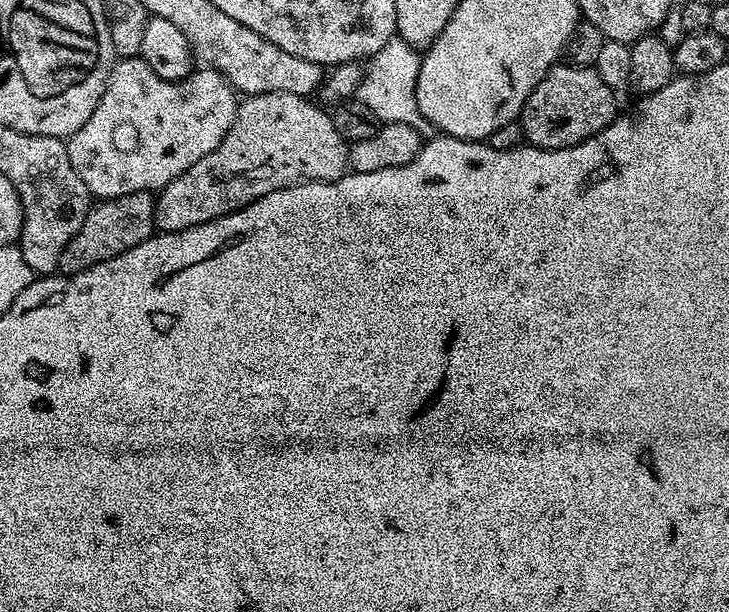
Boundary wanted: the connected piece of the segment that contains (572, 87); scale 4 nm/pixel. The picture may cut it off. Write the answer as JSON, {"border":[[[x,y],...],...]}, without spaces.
{"border":[[[567,62],[557,63],[551,70],[542,78],[542,82],[538,82],[538,86],[534,86],[534,90],[527,98],[524,99],[524,109],[520,112],[518,123],[524,129],[524,139],[531,147],[534,148],[573,148],[575,144],[580,144],[584,140],[588,140],[594,134],[598,134],[607,124],[612,123],[618,115],[616,109],[617,93],[610,87],[606,86],[606,82],[602,82],[602,78],[596,73],[595,67],[577,68],[576,65]]]}

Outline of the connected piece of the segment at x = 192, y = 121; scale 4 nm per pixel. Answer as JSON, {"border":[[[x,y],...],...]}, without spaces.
{"border":[[[117,59],[116,63],[112,66],[112,72],[108,75],[108,84],[104,88],[102,98],[98,102],[98,106],[94,106],[94,114],[90,114],[90,118],[86,118],[86,126],[82,126],[74,135],[67,137],[66,145],[68,147],[70,163],[89,188],[93,197],[107,198],[110,196],[121,196],[122,194],[134,194],[135,192],[155,193],[170,182],[174,182],[174,178],[178,178],[183,172],[190,170],[190,166],[194,166],[194,162],[206,158],[206,154],[210,154],[219,146],[222,138],[226,138],[226,134],[234,122],[237,107],[238,93],[236,89],[229,84],[228,79],[221,72],[216,72],[213,68],[207,66],[197,67],[190,73],[187,80],[177,82],[167,80],[166,78],[158,78],[158,74],[154,74],[154,70],[150,70],[150,66],[142,59]]]}

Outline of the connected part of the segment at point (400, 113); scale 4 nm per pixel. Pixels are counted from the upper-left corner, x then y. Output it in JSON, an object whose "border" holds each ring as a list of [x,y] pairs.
{"border":[[[392,36],[390,42],[371,59],[356,89],[355,97],[368,106],[381,123],[413,126],[418,130],[421,139],[429,140],[437,135],[438,130],[418,108],[416,90],[421,59],[417,49],[410,47],[400,36]]]}

